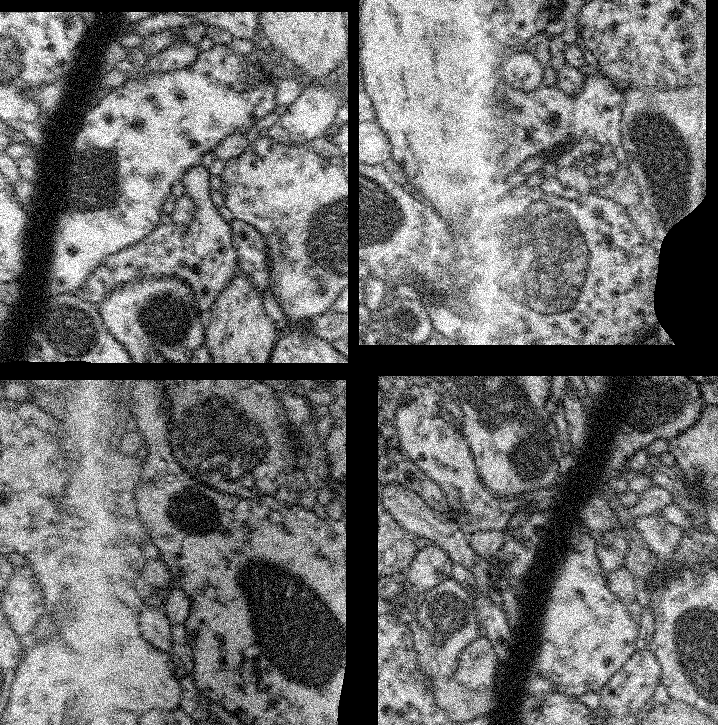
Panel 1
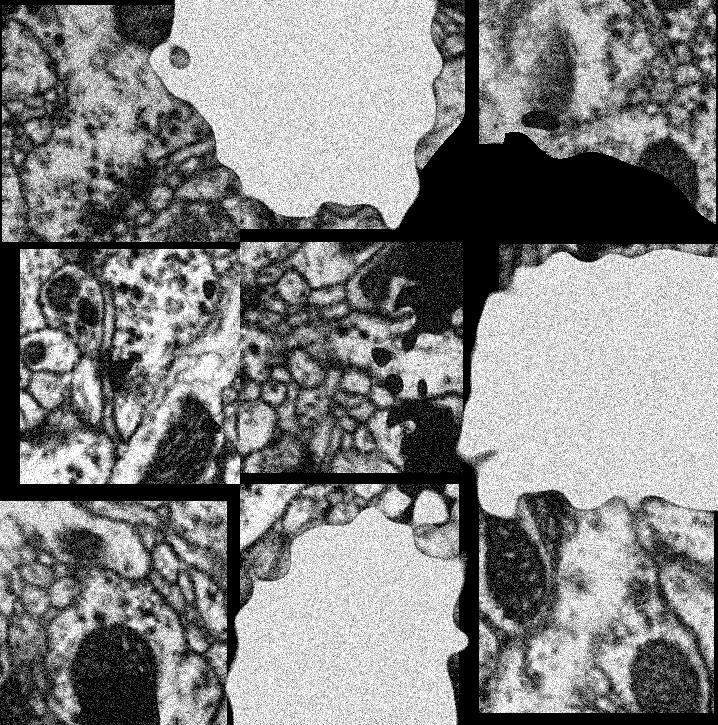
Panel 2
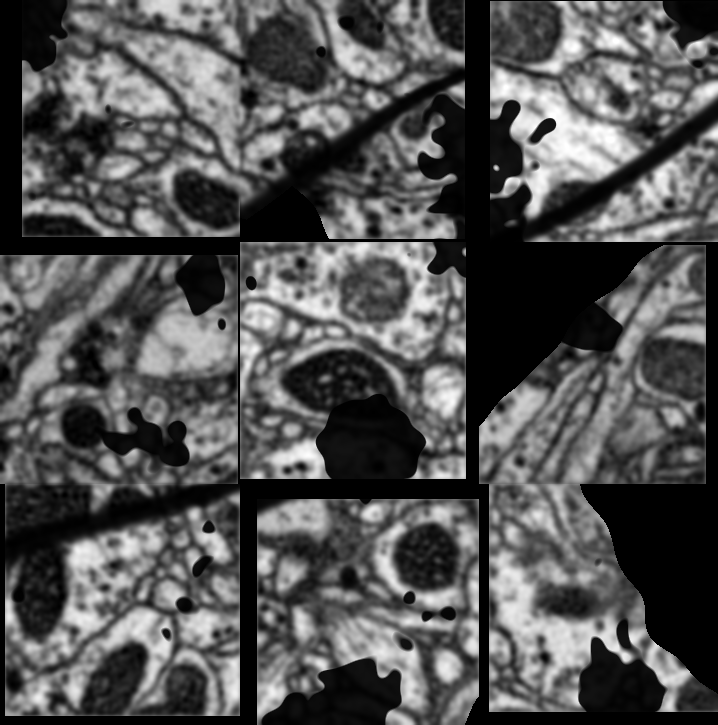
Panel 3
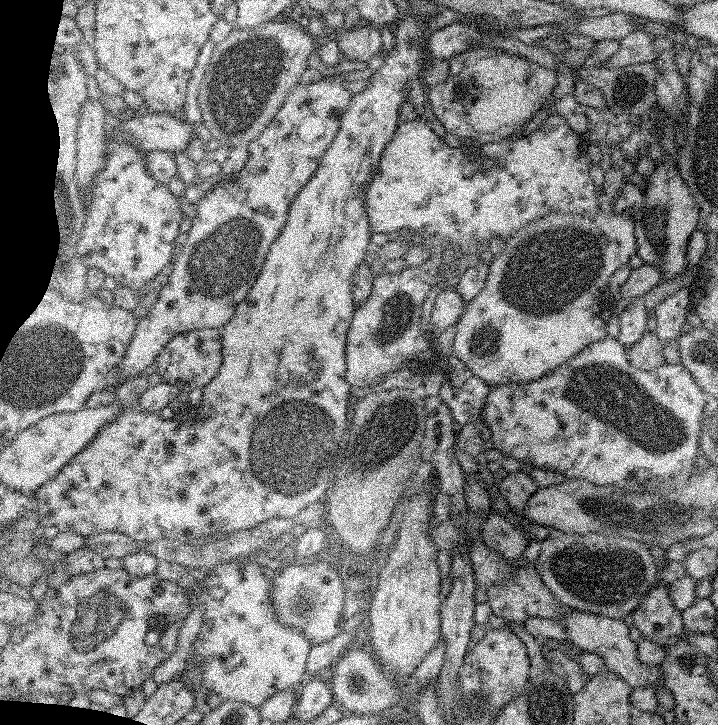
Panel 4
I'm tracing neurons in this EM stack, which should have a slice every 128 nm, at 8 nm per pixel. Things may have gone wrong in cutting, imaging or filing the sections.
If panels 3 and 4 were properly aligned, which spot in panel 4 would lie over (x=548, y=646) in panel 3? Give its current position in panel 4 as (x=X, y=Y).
(x=132, y=209)

